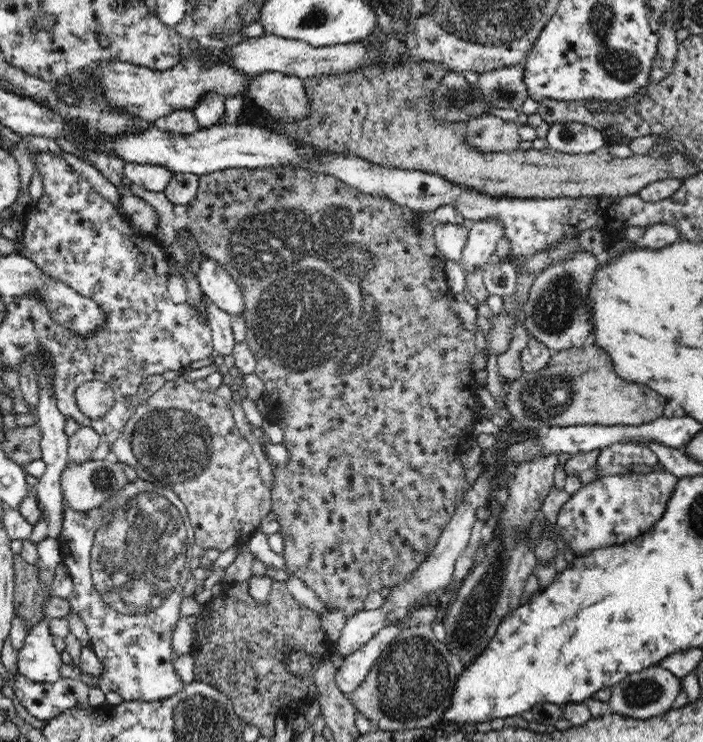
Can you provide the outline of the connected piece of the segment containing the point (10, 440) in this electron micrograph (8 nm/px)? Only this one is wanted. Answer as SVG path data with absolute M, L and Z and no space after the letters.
M38 424L4 432L3 451L23 468L41 458L42 433Z

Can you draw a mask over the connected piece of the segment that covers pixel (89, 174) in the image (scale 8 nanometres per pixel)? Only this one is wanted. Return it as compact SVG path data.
M64 152L62 157L66 159L66 162L72 169L86 177L86 180L94 186L94 189L96 189L99 195L102 195L105 200L114 204L117 210L122 212L122 207L120 207L122 194L118 193L118 187L112 184L94 165L82 161L80 157L76 157L72 153L67 152Z

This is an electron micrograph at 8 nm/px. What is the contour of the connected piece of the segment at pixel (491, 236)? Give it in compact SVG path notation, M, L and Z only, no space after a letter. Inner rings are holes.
M490 217L485 221L473 221L469 225L466 246L458 263L463 271L484 268L494 254L498 240L504 237L504 225L500 219Z

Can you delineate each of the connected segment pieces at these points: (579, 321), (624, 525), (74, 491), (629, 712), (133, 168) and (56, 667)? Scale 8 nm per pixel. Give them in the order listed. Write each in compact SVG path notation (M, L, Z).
M580 249L572 257L548 265L533 280L527 302L523 305L524 325L530 338L542 342L552 353L582 347L589 343L593 330L589 320L589 284L593 280L595 270L602 264L602 258Z
M666 470L596 478L593 482L582 485L562 505L556 524L549 524L551 534L553 538L554 534L560 534L575 556L584 556L590 550L598 550L600 547L628 544L632 542L631 538L639 537L639 534L651 529L665 513L678 479Z
M104 459L97 461L85 461L84 463L72 463L62 470L60 487L62 487L63 500L65 506L74 509L80 514L88 513L89 510L100 507L110 496L128 482L124 469L115 459Z
M652 666L640 672L630 674L611 688L612 693L609 699L611 712L630 718L638 718L641 721L653 721L671 709L674 698L682 691L682 678L672 675L672 672L660 666Z
M125 162L123 176L126 176L131 184L137 184L144 190L162 192L168 186L174 172L166 166L158 166L157 164Z
M47 621L32 626L18 653L19 672L33 682L52 683L61 678L62 657L48 628Z

